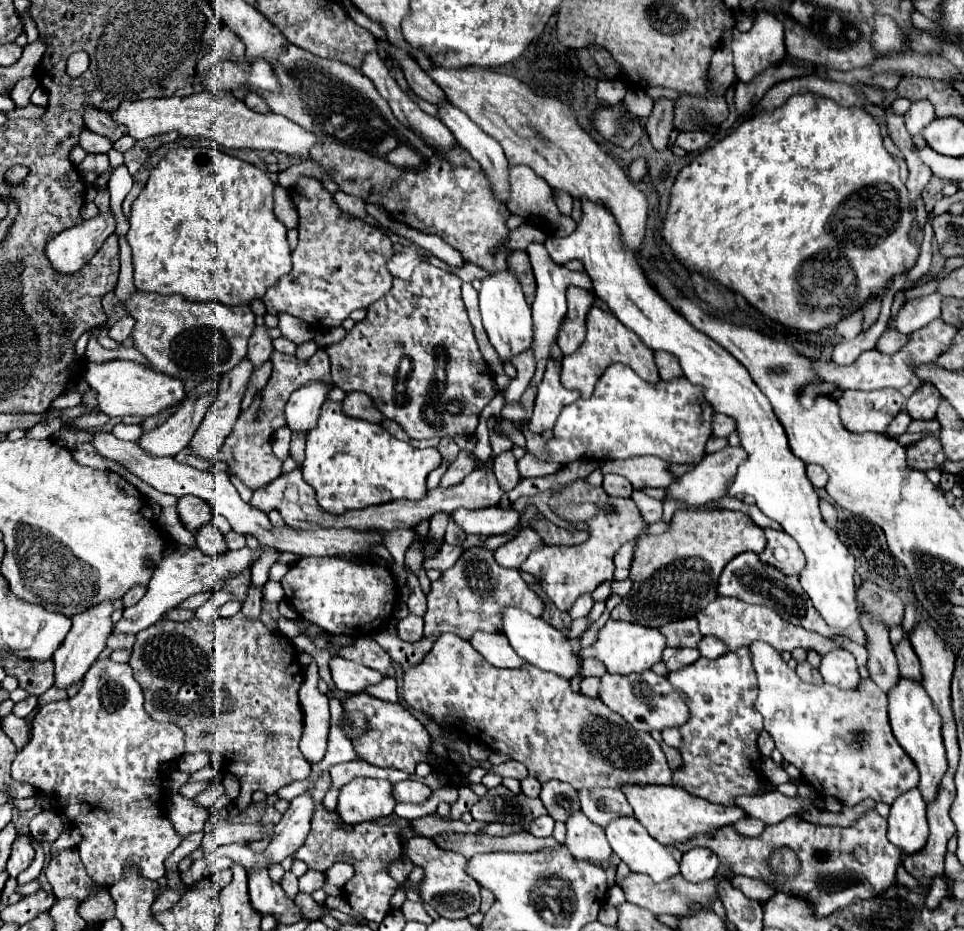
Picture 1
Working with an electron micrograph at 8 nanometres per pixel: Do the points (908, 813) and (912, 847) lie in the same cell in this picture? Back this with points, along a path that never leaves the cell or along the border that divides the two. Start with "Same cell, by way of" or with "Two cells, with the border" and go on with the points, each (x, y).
Same cell, by way of (907, 839)

